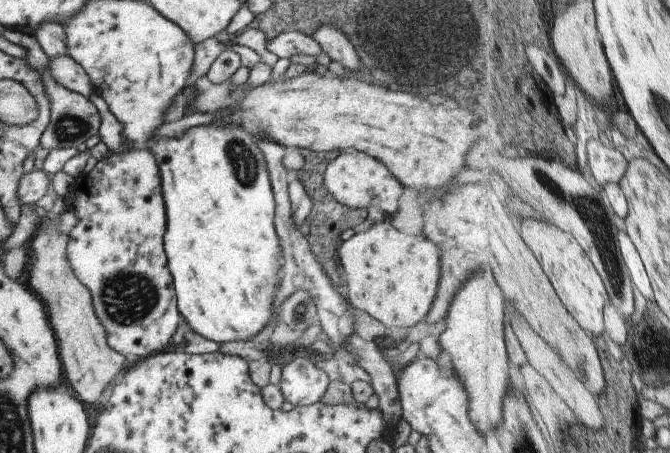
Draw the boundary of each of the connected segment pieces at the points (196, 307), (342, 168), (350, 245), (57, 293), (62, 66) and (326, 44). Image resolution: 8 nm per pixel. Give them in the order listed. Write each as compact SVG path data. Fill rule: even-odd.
M224 120L220 124L211 122L202 126L190 128L180 138L170 138L158 136L148 144L148 150L153 154L158 170L160 170L160 186L164 194L164 204L166 206L166 233L164 234L164 252L168 260L168 270L174 280L174 292L176 292L176 302L178 310L189 328L194 332L195 337L214 341L219 346L225 342L246 342L252 340L256 334L260 334L274 318L277 318L279 308L274 306L276 301L276 290L281 280L281 253L284 245L280 245L280 238L274 230L274 192L266 162L255 139L242 130L240 126L232 126L230 122Z
M356 150L332 155L331 162L325 168L324 188L342 207L353 209L378 207L387 216L399 210L398 201L404 192L402 184L379 159L376 160Z
M388 220L374 223L373 226L355 234L337 249L336 260L340 271L346 275L347 300L358 310L364 310L386 328L409 328L426 320L435 300L441 278L440 248L426 236L412 236L396 230Z
M46 228L36 238L31 240L32 264L30 264L30 286L39 299L48 306L50 324L56 324L56 342L60 348L60 360L68 382L78 392L84 404L96 404L98 407L111 389L115 380L127 367L127 360L122 354L115 352L108 346L106 330L102 322L96 318L92 296L88 288L74 274L66 250L68 238L64 232L56 228ZM54 312L54 316L52 316Z
M68 54L56 56L56 58L50 57L48 68L50 68L50 74L54 76L54 80L67 90L82 94L86 99L94 93L88 74Z
M329 25L320 26L312 38L320 44L322 51L330 57L332 62L340 62L347 72L364 70L352 42L338 28Z

